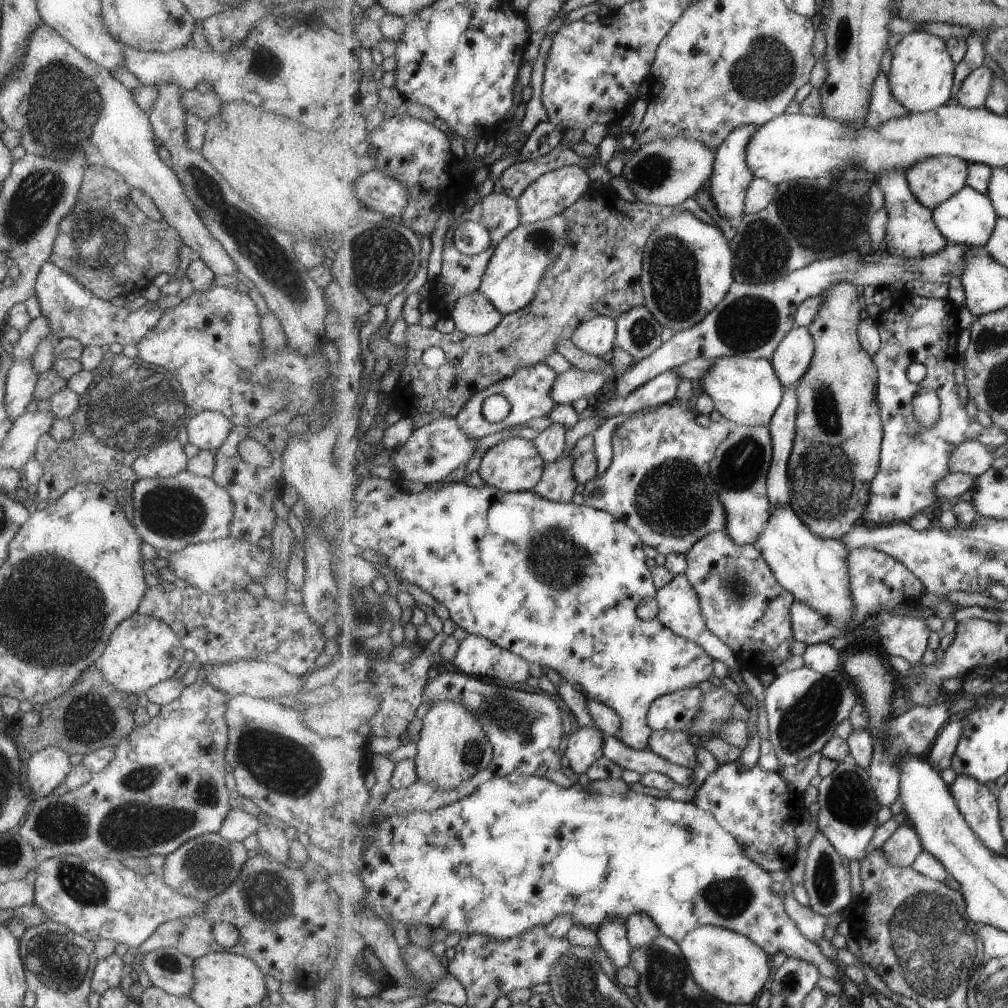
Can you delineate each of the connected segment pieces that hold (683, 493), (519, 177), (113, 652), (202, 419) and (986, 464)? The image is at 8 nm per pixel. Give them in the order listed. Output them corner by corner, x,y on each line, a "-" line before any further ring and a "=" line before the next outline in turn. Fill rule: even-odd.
676,398
650,413
632,416
619,425
613,438
612,464
604,474
586,485
583,492
586,505
614,513
640,534
644,544
665,555
688,554
704,536
718,530
726,531
728,509
722,502
721,490
712,476
712,460
718,448
739,424
723,417
706,428
697,418
697,406
693,408
690,400
-
598,490
603,491
600,498
596,496
=
564,144
558,145
550,154
536,160
520,161
514,163
506,170
500,170
500,179
494,186
494,192
506,194
512,198
520,198
536,180
540,180
544,174
568,165
580,165
583,167
596,166
600,159
578,157
574,150
565,149
=
136,612
118,624
98,660
106,680
119,691
139,695
163,680
172,678
183,666
185,648
166,622
=
202,411
188,420
186,430
190,444
200,450
217,451
233,426
232,421
221,412
=
968,440
952,456
950,470
952,473
964,473
980,477
986,474
996,462
994,448
988,447
980,440

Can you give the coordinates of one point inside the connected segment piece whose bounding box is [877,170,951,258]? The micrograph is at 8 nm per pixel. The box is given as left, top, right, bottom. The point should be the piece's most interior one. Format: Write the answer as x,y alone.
912,232

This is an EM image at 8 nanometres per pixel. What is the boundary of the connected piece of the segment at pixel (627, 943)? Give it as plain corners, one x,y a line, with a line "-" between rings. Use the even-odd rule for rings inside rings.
616,916
612,922
606,922
598,928
597,935
617,970
632,965
634,945
630,940
629,926
624,918

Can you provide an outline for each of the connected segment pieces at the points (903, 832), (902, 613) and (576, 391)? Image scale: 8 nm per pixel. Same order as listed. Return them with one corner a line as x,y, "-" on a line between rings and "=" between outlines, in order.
902,824
881,849
888,854
888,860
894,866
902,868
913,866
918,856
925,851
920,834
912,824
=
902,605
892,612
882,612
873,619
876,632
880,637
881,651
887,656
902,656
912,665
920,665
922,658
930,646
930,634
932,628
928,626
928,622
924,618
908,618
906,616
906,608
910,605
=
572,367
568,372
560,373
560,378
554,386
554,400
558,404
574,404
576,400
598,394
608,382
604,372
584,372

